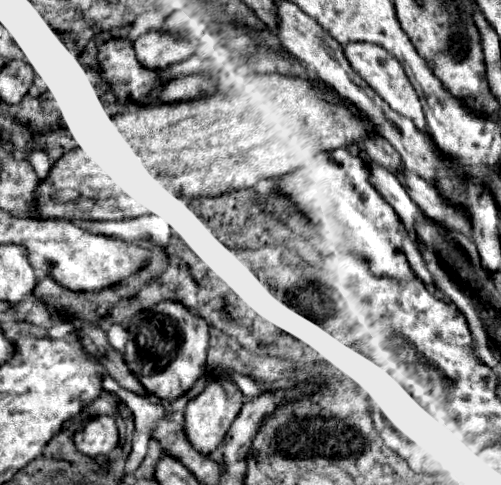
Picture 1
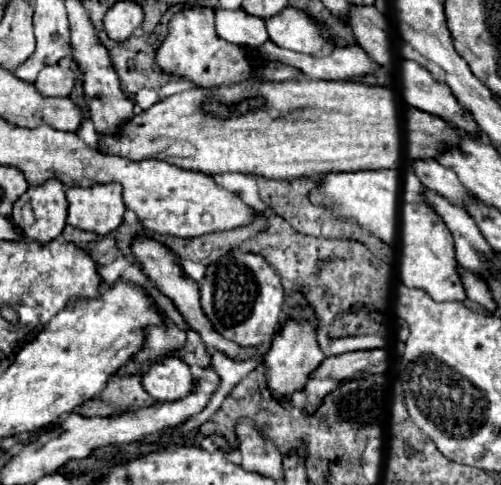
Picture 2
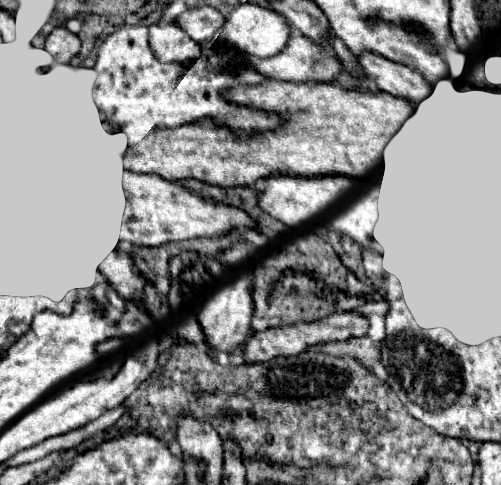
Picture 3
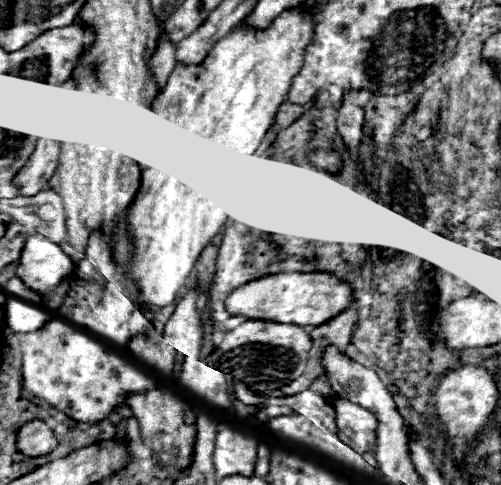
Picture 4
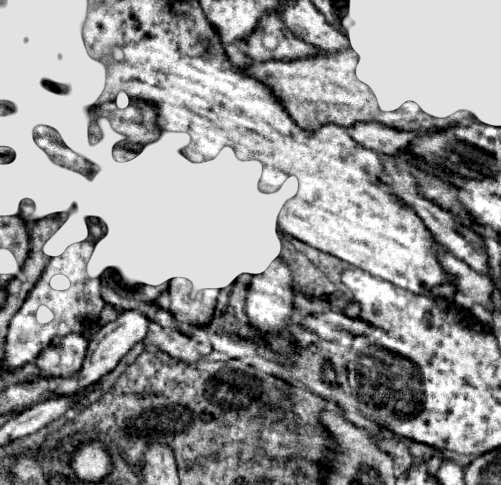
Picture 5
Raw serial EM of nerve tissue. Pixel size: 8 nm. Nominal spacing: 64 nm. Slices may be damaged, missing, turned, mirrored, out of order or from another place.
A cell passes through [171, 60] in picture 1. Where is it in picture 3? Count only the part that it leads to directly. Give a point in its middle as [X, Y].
[170, 42]

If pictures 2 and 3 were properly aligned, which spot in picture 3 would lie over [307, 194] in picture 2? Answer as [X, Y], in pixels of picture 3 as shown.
[266, 204]

